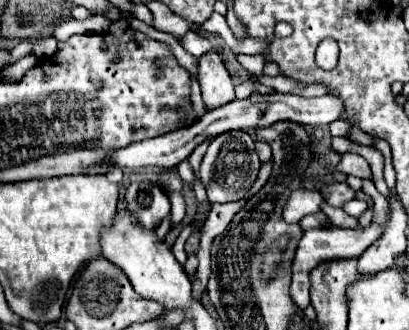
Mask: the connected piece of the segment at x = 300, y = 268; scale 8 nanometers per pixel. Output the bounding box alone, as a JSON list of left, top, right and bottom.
[291,181,389,309]

